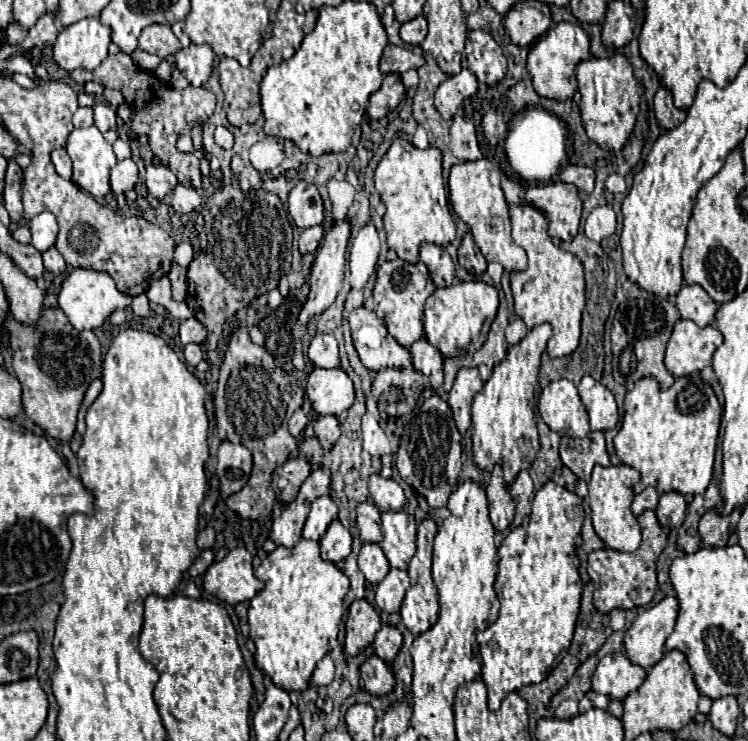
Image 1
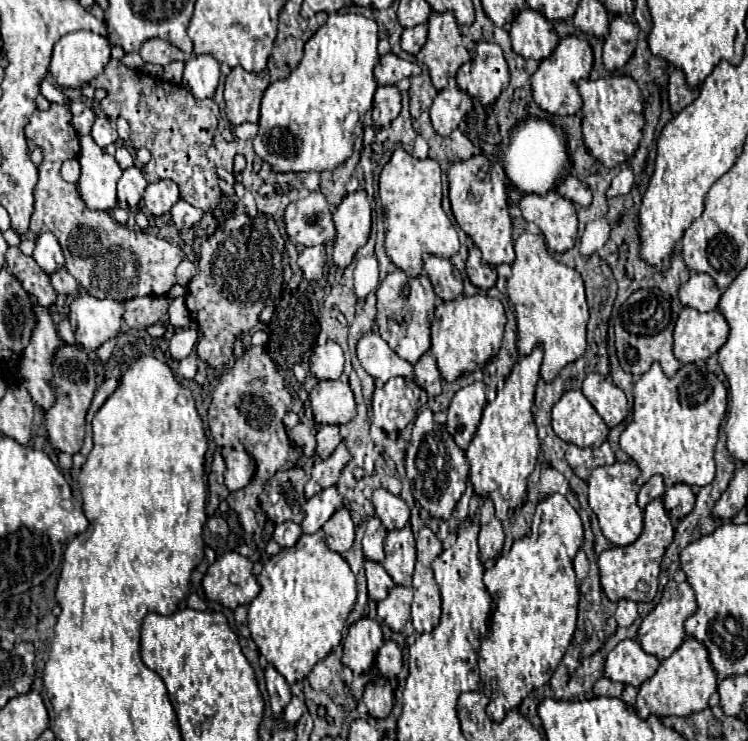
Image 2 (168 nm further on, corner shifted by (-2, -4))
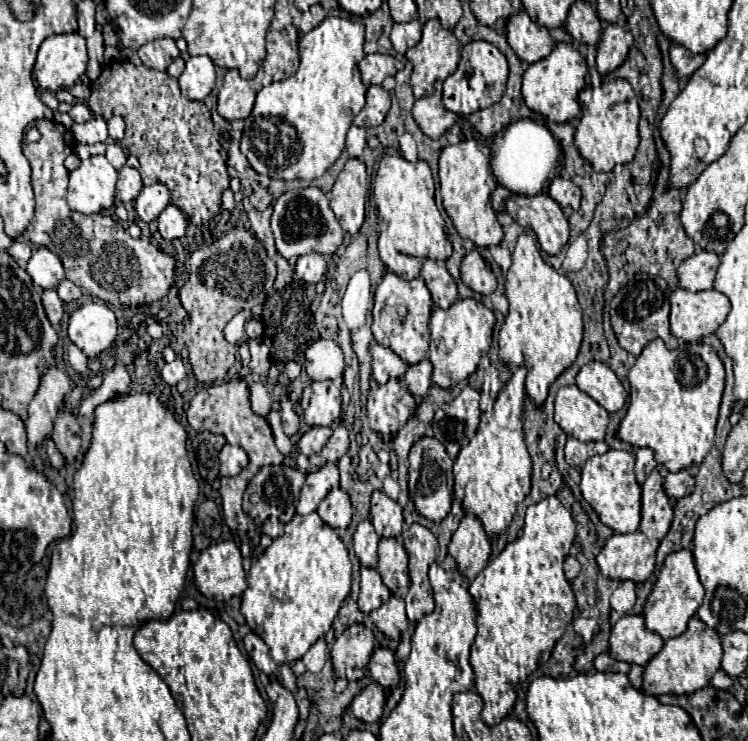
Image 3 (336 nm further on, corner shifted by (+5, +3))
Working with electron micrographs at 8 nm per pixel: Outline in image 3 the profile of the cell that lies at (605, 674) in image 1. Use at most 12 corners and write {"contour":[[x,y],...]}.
{"contour":[[624,615],[610,633],[608,653],[646,665],[664,641],[642,615]]}

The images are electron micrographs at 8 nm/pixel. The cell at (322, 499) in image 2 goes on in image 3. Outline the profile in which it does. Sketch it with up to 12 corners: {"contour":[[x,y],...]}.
{"contour":[[334,463],[308,473],[296,513],[316,511],[320,501],[338,487]]}

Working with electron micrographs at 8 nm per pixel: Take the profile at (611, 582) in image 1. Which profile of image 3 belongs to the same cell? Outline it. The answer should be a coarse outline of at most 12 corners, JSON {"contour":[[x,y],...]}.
{"contour":[[656,467],[642,485],[636,533],[614,533],[596,557],[606,579],[646,581],[672,523]]}

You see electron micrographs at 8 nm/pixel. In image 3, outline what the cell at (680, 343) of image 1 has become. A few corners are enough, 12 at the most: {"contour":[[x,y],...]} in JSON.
{"contour":[[676,289],[670,333],[686,343],[712,335],[730,311],[716,289]]}

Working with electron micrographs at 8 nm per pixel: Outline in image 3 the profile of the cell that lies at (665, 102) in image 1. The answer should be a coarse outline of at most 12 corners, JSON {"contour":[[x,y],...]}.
{"contour":[[682,45],[670,47],[678,81],[686,81],[704,63]]}

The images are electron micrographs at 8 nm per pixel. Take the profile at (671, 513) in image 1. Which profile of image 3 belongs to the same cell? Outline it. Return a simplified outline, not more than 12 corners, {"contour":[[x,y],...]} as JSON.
{"contour":[[688,471],[668,473],[664,491],[670,499],[688,497],[694,477]]}

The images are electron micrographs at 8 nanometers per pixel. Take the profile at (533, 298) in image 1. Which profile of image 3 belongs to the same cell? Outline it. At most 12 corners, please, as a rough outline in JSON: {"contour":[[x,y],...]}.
{"contour":[[522,233],[500,359],[544,403],[582,343],[574,285]]}

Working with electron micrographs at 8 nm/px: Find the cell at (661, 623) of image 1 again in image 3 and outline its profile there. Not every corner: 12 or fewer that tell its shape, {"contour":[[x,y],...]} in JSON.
{"contour":[[692,553],[666,557],[644,605],[646,629],[682,635],[702,605]]}

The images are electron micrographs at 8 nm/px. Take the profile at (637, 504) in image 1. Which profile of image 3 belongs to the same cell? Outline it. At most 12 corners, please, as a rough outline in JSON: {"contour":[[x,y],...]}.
{"contour":[[648,447],[636,451],[636,481],[642,485],[656,469]]}

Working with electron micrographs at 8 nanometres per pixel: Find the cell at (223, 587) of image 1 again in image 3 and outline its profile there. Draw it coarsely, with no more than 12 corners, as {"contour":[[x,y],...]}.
{"contour":[[236,543],[204,549],[194,583],[204,597],[230,601],[248,583]]}

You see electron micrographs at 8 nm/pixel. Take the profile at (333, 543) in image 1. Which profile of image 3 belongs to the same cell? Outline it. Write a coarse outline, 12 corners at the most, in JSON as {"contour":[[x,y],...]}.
{"contour":[[332,489],[318,515],[332,529],[346,529],[352,517],[350,497]]}

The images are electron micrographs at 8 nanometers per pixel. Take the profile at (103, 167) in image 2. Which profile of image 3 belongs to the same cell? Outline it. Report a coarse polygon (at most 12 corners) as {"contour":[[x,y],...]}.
{"contour":[[104,155],[70,173],[68,205],[84,215],[110,209],[116,169]]}

